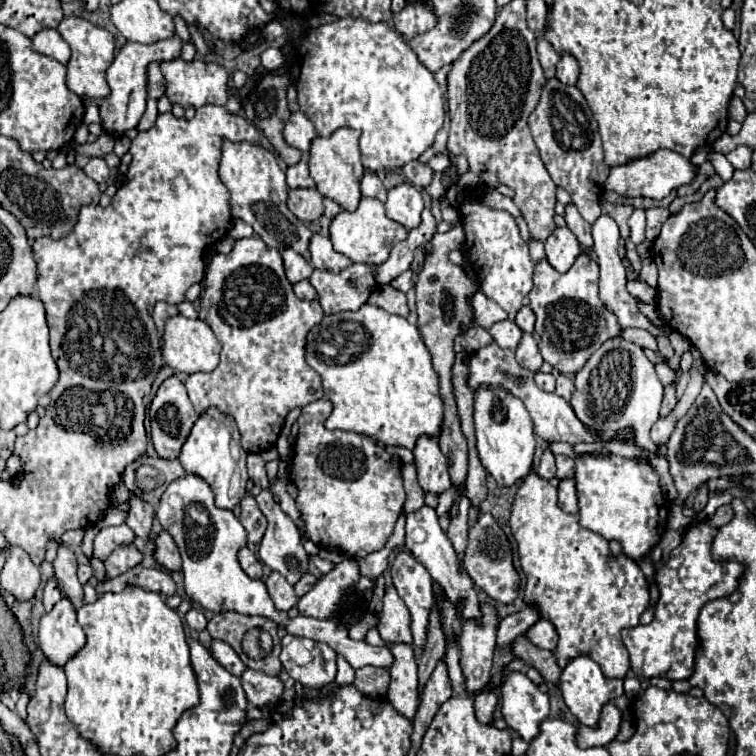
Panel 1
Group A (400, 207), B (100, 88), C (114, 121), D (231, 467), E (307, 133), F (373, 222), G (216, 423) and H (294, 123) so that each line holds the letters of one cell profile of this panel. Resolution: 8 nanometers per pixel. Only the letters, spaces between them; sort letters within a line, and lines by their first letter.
A
B
C
D G
E H
F

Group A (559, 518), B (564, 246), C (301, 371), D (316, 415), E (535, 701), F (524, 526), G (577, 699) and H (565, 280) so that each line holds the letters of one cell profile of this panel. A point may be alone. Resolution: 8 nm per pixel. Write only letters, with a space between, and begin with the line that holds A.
A F
B
C
D
E
G
H

